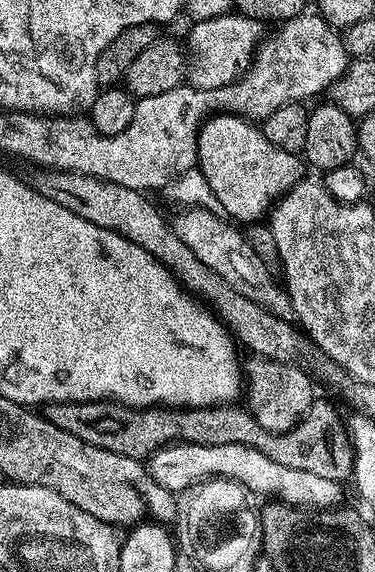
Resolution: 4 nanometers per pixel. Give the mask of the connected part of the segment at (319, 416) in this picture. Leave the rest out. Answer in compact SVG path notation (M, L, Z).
M322 398L315 399L313 406L302 415L302 421L290 432L265 432L249 411L237 403L206 407L130 408L108 400L80 400L50 402L45 408L46 419L57 428L63 428L68 434L74 434L92 446L107 448L125 456L146 458L157 448L175 442L212 446L243 444L260 450L272 458L272 462L280 462L280 466L308 470L308 474L316 474L319 478L346 482L352 476L354 450L350 446L343 417L338 417L337 410Z

